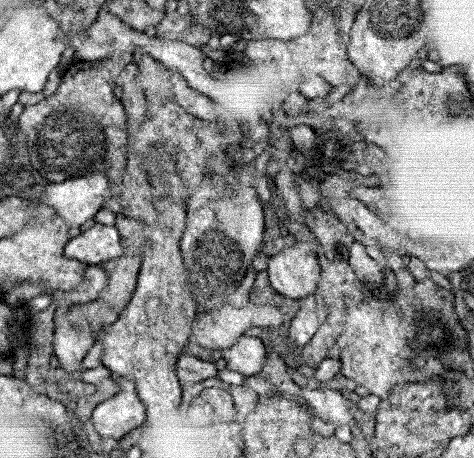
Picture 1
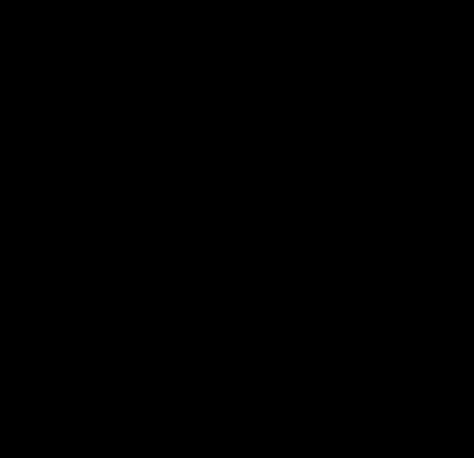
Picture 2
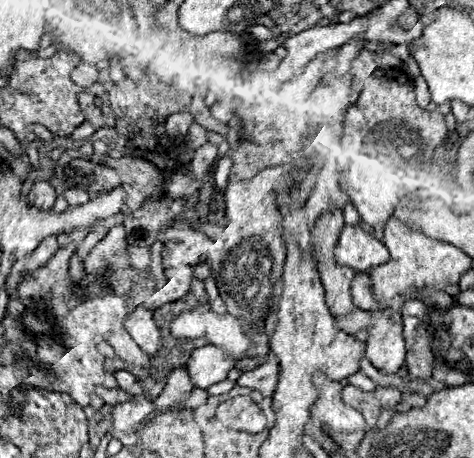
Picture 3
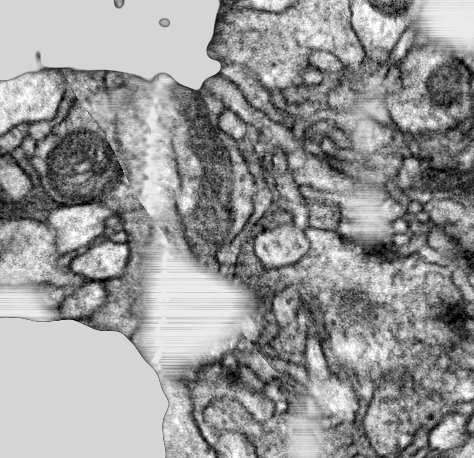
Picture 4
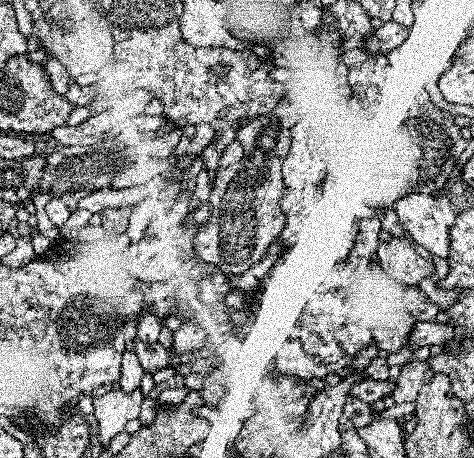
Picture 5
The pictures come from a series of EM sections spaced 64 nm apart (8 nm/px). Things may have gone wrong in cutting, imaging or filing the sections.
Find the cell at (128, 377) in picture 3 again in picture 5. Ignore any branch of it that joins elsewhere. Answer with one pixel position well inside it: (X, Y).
(130, 375)

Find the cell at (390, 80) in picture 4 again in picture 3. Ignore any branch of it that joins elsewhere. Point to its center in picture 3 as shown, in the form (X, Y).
(91, 112)

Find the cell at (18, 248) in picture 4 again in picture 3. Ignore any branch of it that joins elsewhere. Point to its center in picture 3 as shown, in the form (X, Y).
(416, 262)

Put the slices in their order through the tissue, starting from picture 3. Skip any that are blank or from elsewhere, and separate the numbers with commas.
3, 1, 4, 5

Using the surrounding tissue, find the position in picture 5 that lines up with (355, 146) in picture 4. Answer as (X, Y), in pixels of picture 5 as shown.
(98, 147)

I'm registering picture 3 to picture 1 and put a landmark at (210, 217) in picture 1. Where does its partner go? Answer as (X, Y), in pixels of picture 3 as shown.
(254, 218)

